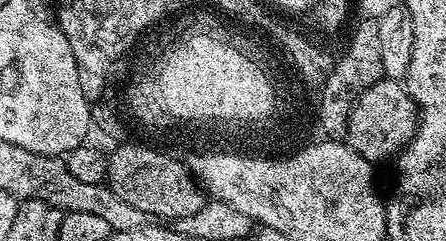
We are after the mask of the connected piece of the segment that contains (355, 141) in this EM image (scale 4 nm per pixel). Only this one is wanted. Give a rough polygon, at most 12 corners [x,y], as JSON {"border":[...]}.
{"border":[[380,78],[350,108],[351,148],[395,158],[418,131],[401,80]]}

